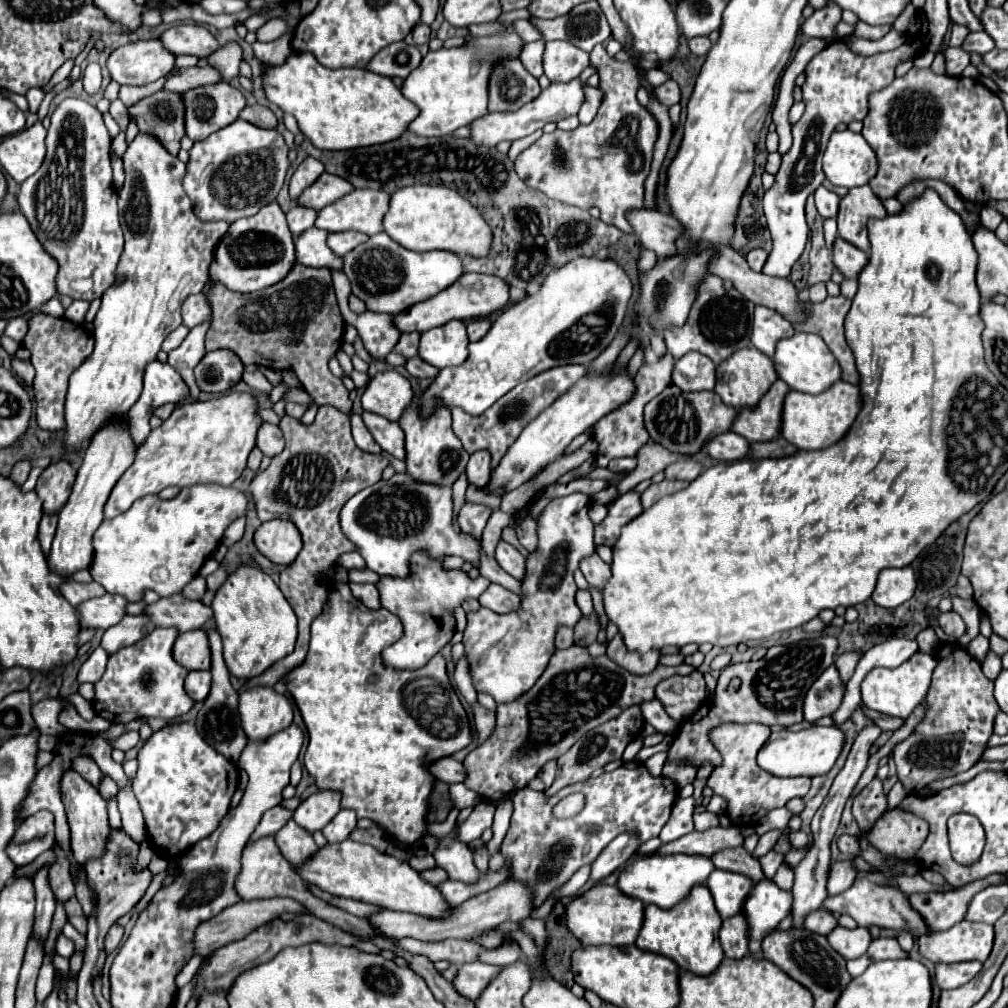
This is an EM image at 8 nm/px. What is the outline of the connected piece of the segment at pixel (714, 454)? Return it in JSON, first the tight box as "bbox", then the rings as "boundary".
{"bbox":[706,431,750,461],"boundary":[[[732,431],[722,433],[718,435],[718,439],[706,443],[708,455],[718,461],[740,461],[748,457],[748,447],[750,443]]]}

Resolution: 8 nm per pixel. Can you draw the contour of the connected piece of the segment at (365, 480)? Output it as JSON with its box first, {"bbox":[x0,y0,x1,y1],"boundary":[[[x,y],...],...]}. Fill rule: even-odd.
{"bbox":[240,405,388,691],"boundary":[[[326,405],[318,409],[318,415],[312,425],[302,425],[294,417],[282,417],[280,421],[282,433],[286,433],[286,447],[280,455],[276,455],[270,467],[254,477],[250,483],[250,491],[256,499],[256,511],[260,521],[270,519],[288,519],[292,521],[302,535],[302,551],[296,561],[280,573],[280,591],[292,605],[298,617],[298,641],[296,649],[274,663],[264,675],[246,683],[240,691],[256,685],[276,685],[282,677],[286,677],[294,667],[300,667],[308,653],[310,641],[310,623],[320,615],[328,593],[334,583],[322,579],[322,573],[338,565],[340,555],[348,551],[356,551],[354,543],[346,539],[340,529],[340,509],[346,505],[346,499],[354,497],[358,491],[378,483],[382,477],[382,469],[388,465],[388,459],[380,453],[360,451],[350,435],[350,417],[340,413],[338,409]],[[286,475],[286,489],[282,491],[282,481]]]}

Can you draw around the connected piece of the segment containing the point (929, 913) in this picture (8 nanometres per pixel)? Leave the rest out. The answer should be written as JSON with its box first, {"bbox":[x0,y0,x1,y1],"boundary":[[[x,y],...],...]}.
{"bbox":[910,875,1006,933],"boundary":[[[990,875],[982,881],[968,883],[966,887],[960,887],[958,891],[914,893],[914,895],[910,895],[910,903],[922,915],[922,919],[926,919],[926,923],[930,923],[930,933],[946,931],[964,919],[968,903],[978,891],[982,891],[988,885],[996,885],[1004,879],[1006,879],[1006,875]]]}

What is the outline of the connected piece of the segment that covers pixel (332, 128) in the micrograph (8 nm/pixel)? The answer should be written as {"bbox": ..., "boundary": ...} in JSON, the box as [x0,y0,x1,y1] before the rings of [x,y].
{"bbox":[264,53,418,151],"boundary":[[[292,53],[286,63],[278,67],[268,65],[264,91],[284,113],[296,117],[300,131],[314,147],[326,151],[346,151],[394,141],[406,133],[418,115],[418,107],[400,93],[390,77],[356,67],[328,69],[308,53]]]}

